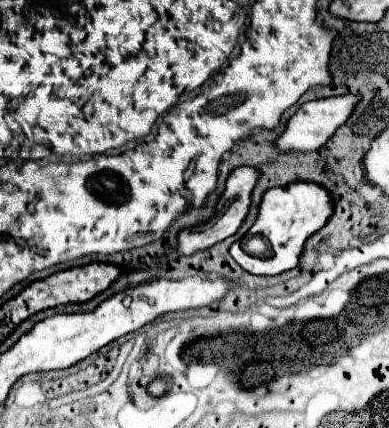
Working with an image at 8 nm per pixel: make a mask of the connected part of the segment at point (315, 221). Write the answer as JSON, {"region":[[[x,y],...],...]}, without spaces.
{"region":[[[291,183],[287,187],[275,187],[275,189],[267,189],[267,193],[263,195],[263,201],[259,205],[259,213],[255,223],[251,225],[249,233],[259,233],[265,235],[273,247],[273,257],[269,259],[259,259],[259,257],[251,257],[247,253],[243,253],[239,243],[231,245],[231,257],[249,273],[255,275],[279,275],[283,271],[289,271],[293,267],[297,267],[299,263],[299,255],[303,251],[305,241],[325,225],[325,221],[329,219],[333,211],[331,205],[331,197],[329,193],[315,183]]]}

